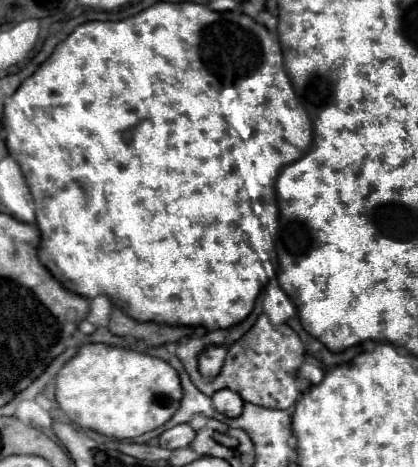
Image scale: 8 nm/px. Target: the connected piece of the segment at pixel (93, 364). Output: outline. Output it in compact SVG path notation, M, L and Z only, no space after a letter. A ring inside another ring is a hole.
M84 343L56 375L56 401L58 407L68 415L68 419L72 419L80 427L94 429L114 439L134 439L164 425L178 411L180 399L182 399L182 387L176 369L170 367L160 357L138 353L128 347Z

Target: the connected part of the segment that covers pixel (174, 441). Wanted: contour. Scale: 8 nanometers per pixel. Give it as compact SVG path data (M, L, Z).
M182 423L172 429L166 429L158 437L158 443L164 449L180 449L180 447L188 447L194 441L194 437L196 437L196 431L188 423Z

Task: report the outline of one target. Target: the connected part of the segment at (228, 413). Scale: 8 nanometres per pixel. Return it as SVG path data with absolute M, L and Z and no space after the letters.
M222 389L214 393L212 403L214 403L214 409L224 417L238 417L238 413L242 413L242 407L244 407L242 397L230 389Z

